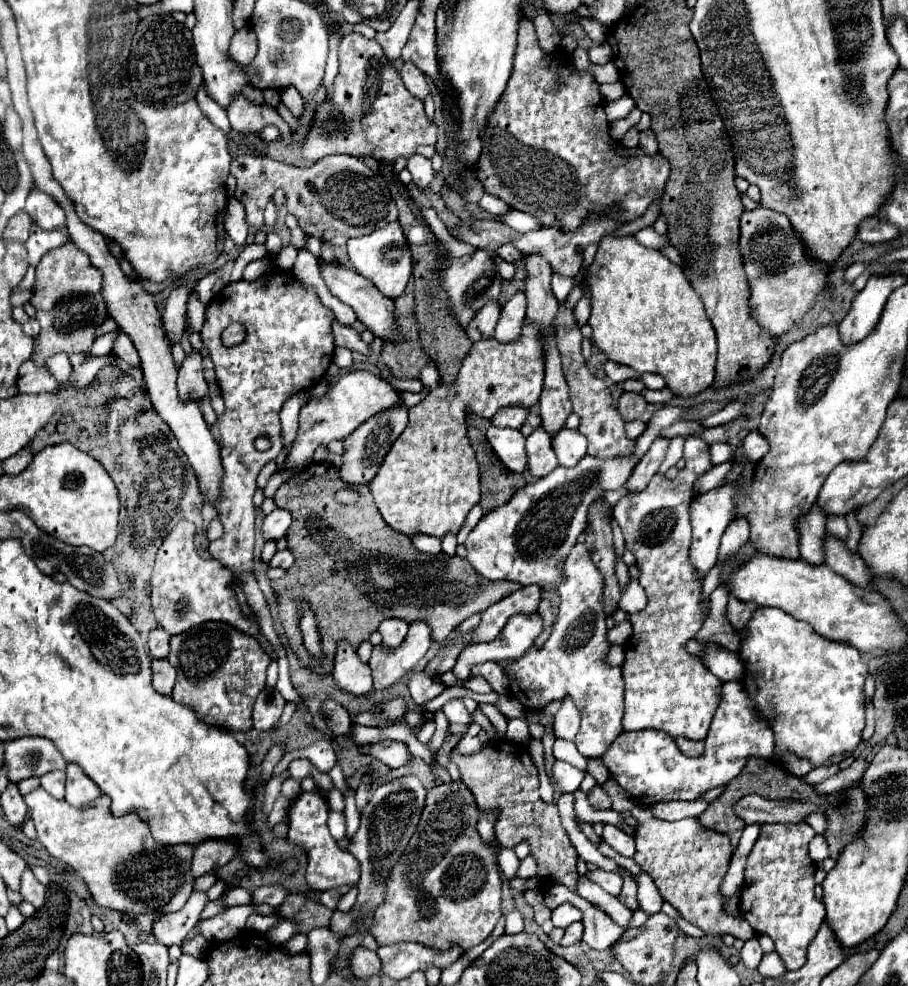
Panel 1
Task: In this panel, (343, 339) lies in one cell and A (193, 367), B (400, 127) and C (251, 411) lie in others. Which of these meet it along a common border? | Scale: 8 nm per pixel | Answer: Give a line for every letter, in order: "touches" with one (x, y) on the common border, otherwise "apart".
A: apart
B: apart
C: touches (332, 334)

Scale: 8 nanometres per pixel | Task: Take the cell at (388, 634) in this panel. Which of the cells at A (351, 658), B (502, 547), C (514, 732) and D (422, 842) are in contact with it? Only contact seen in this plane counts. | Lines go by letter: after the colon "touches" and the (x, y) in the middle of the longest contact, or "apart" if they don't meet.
A: apart
B: apart
C: apart
D: apart

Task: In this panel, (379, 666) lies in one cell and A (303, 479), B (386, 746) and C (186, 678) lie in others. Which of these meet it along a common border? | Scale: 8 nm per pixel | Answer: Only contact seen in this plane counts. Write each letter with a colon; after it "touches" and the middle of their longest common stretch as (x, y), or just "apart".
A: touches (426, 624)
B: apart
C: apart

